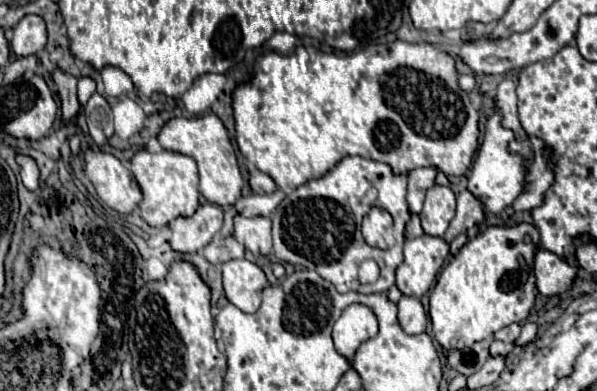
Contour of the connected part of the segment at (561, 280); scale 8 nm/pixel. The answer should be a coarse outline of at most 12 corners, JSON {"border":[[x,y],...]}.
{"border":[[551,251],[535,255],[537,289],[559,295],[573,287],[577,267]]}

